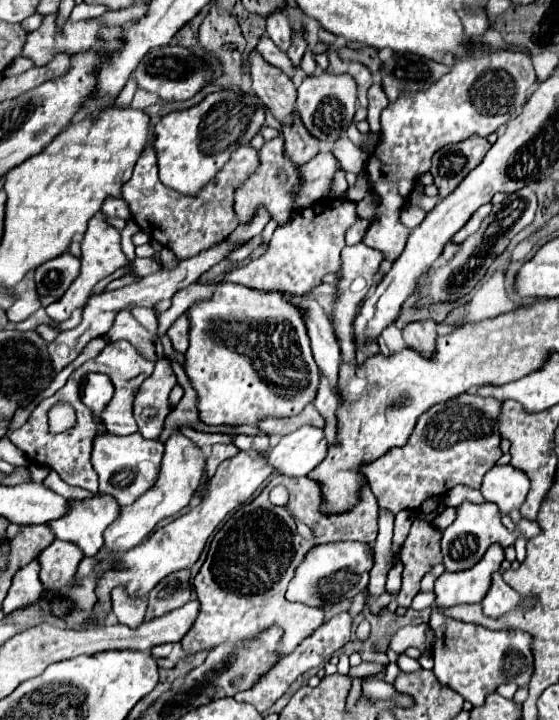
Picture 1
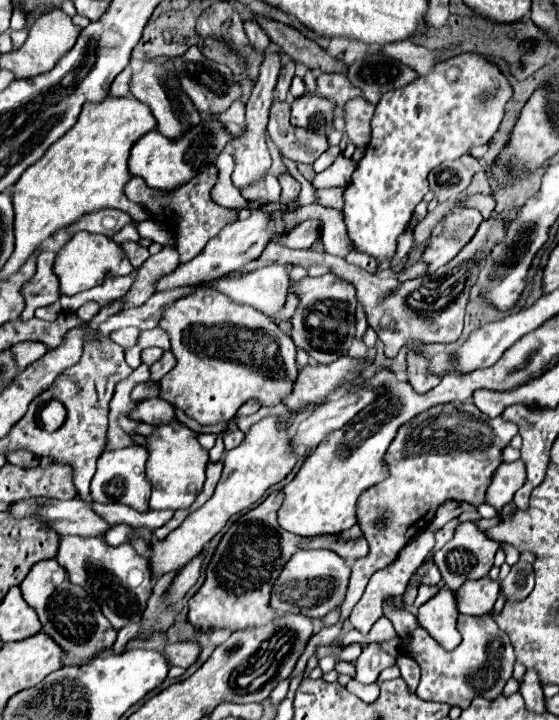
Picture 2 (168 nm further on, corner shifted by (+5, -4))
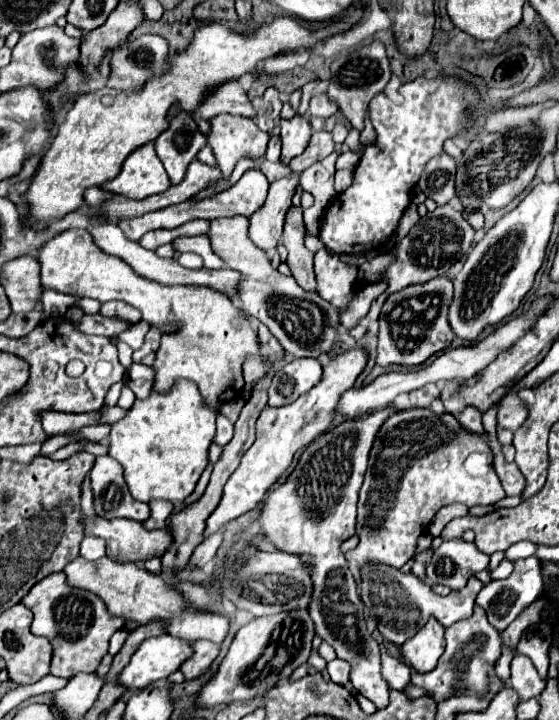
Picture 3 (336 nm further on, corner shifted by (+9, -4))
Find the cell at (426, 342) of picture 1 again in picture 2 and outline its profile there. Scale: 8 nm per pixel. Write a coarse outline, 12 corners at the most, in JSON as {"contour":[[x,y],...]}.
{"contour":[[408,352],[408,382],[428,392],[440,380],[430,372],[430,358]]}

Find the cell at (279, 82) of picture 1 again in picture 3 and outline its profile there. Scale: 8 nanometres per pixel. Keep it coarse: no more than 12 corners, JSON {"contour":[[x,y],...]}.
{"contour":[[314,132],[302,156],[290,162],[300,174],[336,150],[330,132]]}

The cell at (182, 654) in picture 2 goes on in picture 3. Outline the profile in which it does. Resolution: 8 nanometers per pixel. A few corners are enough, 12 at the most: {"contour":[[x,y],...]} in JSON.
{"contour":[[210,640],[194,642],[194,656],[182,664],[186,680],[200,678],[220,646]]}

